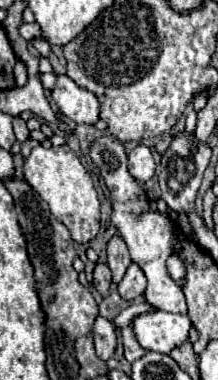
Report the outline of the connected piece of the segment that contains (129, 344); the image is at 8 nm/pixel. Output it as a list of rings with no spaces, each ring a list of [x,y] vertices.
[[[130,326],[122,328],[122,344],[124,344],[124,358],[128,362],[134,362],[134,360],[138,360],[146,354],[146,350],[138,344],[138,340],[134,336],[134,330]]]

